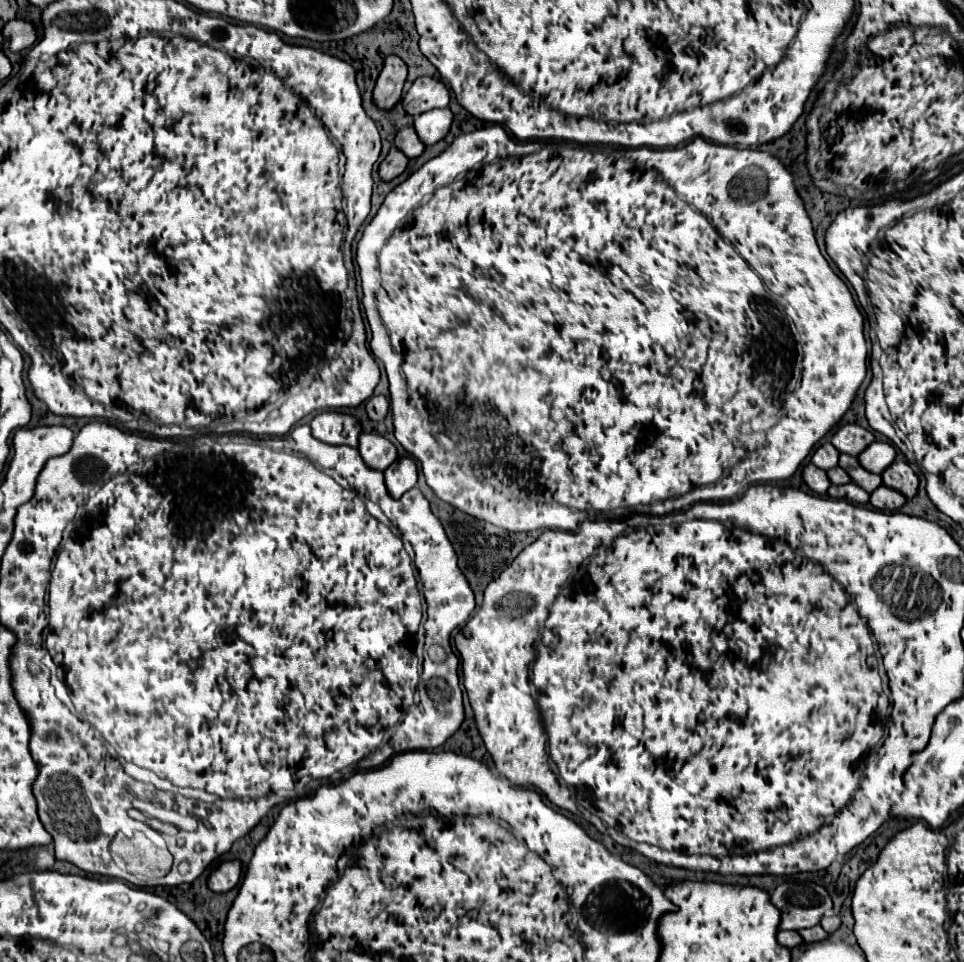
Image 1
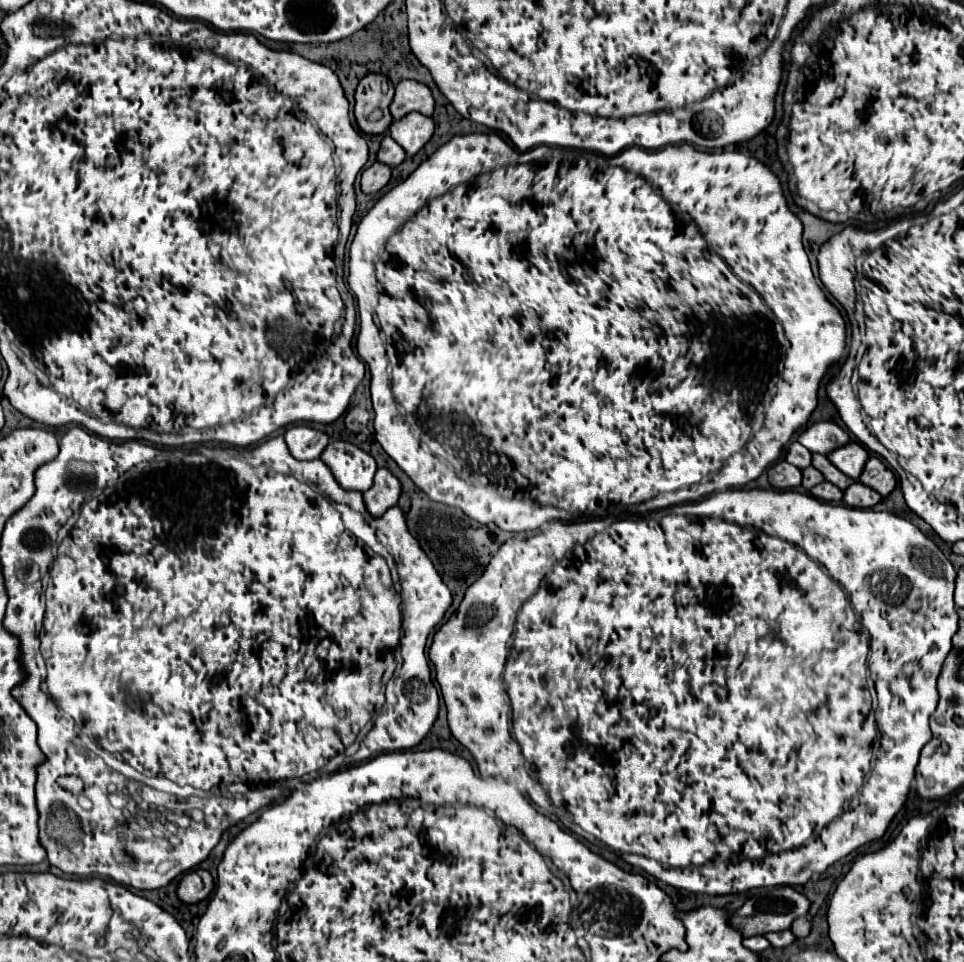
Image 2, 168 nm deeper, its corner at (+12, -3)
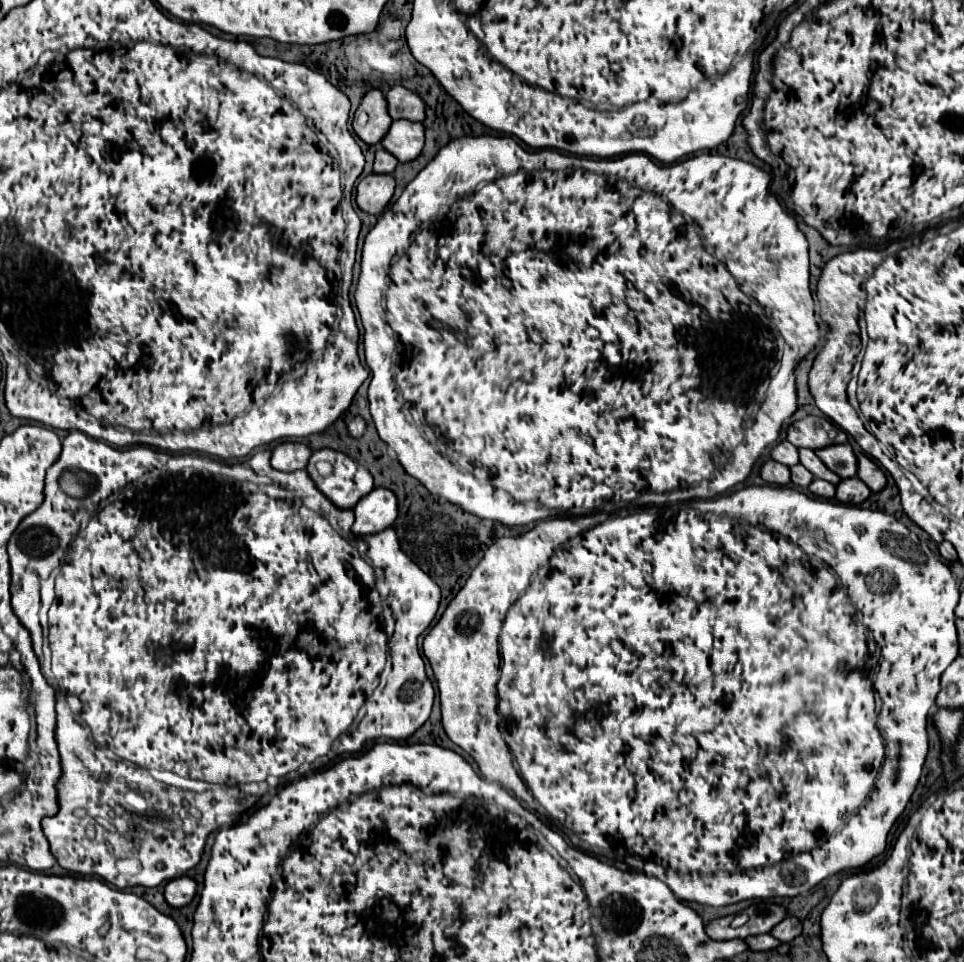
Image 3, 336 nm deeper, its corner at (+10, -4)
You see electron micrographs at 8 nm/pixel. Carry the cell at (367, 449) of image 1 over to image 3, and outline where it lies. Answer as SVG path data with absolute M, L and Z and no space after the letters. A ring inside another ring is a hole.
M316 450L306 466L308 476L316 484L316 488L340 510L350 510L356 506L356 502L372 492L374 484L370 480L370 472L356 464L352 458L348 458L342 452L334 450ZM324 460L330 462L332 472L328 476L322 476L316 468L316 464Z

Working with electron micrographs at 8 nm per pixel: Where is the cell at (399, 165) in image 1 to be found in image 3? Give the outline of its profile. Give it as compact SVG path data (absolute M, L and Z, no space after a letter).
M370 174L356 188L356 204L360 210L380 216L394 196L396 182L390 174Z

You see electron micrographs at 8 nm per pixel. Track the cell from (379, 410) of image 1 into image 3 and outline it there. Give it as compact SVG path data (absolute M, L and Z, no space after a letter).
M356 416L348 422L348 432L350 432L352 438L360 438L364 434L364 428L366 428L366 424L364 424L362 416Z

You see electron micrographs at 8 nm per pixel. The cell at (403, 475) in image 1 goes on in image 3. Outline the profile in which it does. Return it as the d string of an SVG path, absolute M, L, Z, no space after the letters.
M384 488L372 490L354 506L356 522L352 524L352 534L368 536L382 532L388 526L392 526L392 522L396 520L396 512L398 512L398 504L394 492Z

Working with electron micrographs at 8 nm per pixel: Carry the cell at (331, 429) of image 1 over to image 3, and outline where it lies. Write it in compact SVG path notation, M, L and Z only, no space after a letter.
M282 442L272 450L270 466L280 472L296 472L306 468L312 450L302 442Z

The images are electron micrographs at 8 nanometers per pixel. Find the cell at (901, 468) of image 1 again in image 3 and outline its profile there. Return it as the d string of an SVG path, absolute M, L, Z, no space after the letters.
M854 444L854 452L858 458L858 478L872 490L872 492L880 492L886 486L886 476L884 472Z

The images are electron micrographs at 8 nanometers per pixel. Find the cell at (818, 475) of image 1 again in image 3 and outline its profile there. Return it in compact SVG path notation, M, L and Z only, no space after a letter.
M766 460L762 466L760 466L760 476L764 482L768 484L778 484L778 486L786 486L790 484L790 470L784 466L784 464L778 464L774 460Z

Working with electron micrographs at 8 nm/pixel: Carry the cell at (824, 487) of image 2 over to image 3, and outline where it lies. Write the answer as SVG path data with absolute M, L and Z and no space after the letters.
M814 478L812 484L808 486L808 490L820 498L834 498L834 486L826 480L820 480L820 478Z

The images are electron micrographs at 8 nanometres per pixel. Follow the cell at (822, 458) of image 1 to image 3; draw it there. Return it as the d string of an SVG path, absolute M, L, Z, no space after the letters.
M782 440L770 450L770 458L784 466L794 466L798 464L798 448L792 446L788 440Z

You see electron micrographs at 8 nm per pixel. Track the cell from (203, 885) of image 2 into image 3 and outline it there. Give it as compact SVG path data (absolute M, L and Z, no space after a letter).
M188 876L174 878L164 886L164 900L174 908L186 906L194 898L194 894L196 894L196 882Z

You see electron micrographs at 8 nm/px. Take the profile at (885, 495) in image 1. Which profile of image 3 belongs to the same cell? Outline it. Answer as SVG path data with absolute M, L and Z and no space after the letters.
M846 478L840 480L840 484L836 486L836 500L840 500L842 504L862 504L866 498L870 496L870 488L866 484L862 484L862 480L854 478Z

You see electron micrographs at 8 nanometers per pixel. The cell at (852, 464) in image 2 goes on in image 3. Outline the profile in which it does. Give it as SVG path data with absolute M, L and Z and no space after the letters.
M834 444L828 448L816 450L816 456L840 478L852 478L856 476L858 464L854 460L854 452L850 444Z

